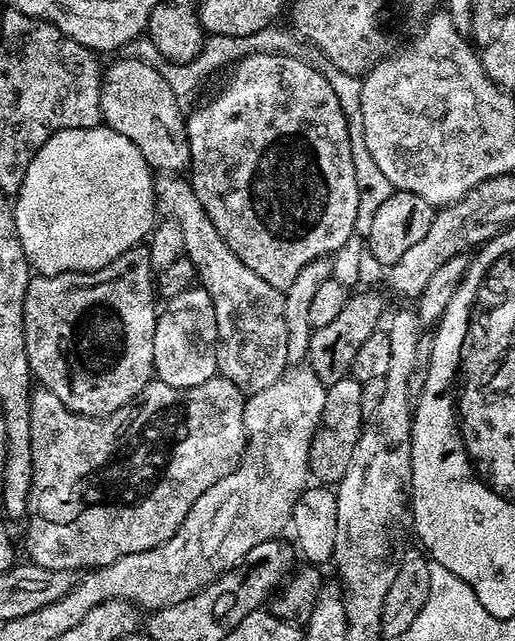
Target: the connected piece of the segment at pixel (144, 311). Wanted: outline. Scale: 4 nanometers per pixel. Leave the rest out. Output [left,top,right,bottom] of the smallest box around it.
[24,246,156,417]

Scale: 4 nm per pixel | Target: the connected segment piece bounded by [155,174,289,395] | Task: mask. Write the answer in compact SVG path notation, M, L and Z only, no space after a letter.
M164 174L155 181L157 213L178 221L183 232L185 257L191 261L193 267L203 268L204 280L202 282L207 291L211 293L212 301L215 304L217 373L234 382L242 392L252 395L258 390L272 386L278 378L284 375L289 365L286 350L286 342L289 341L289 338L286 329L284 294L281 289L270 285L264 278L260 278L254 270L250 270L234 254L229 244L218 234L202 202L194 194L191 181L182 179L184 178L174 174Z

